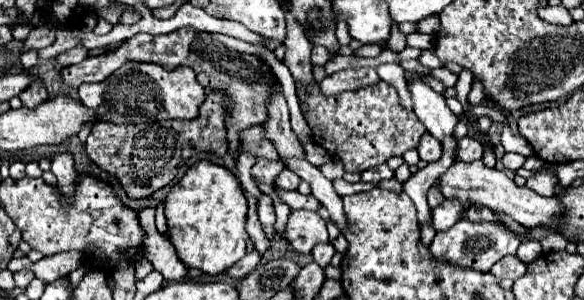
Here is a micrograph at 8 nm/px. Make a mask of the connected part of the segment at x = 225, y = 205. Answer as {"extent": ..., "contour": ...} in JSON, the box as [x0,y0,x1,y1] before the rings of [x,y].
{"extent":[164,161,254,275],"contour":[[[210,161],[194,163],[186,175],[172,185],[164,205],[168,237],[178,259],[186,267],[196,267],[206,275],[224,273],[238,259],[254,251],[244,229],[246,211],[248,203],[240,189],[240,181],[228,169]]]}

